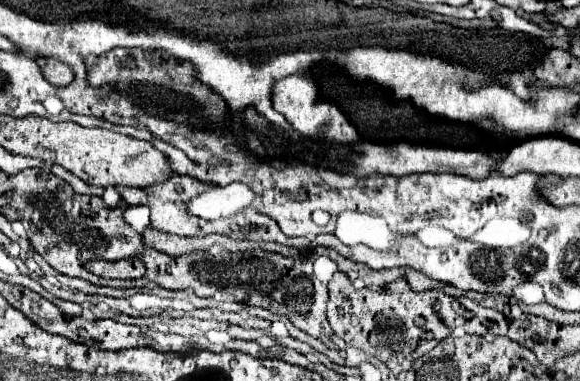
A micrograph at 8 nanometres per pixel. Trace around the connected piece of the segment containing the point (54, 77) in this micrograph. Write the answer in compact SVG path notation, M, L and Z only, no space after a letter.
M35 57L35 61L41 67L43 77L51 85L55 85L55 87L67 87L73 81L75 73L73 73L73 69L67 63L59 61L59 59L53 59L53 57Z

